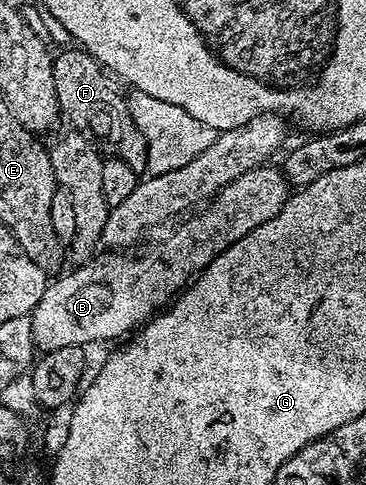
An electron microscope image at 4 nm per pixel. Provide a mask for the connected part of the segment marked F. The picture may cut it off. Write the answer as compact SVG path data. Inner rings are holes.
M81 47L66 48L54 56L52 78L56 82L56 98L63 117L70 119L69 127L81 132L87 141L93 142L99 153L123 160L132 170L142 174L147 171L146 139L136 126L126 105L126 96L110 85L111 77L98 59Z

